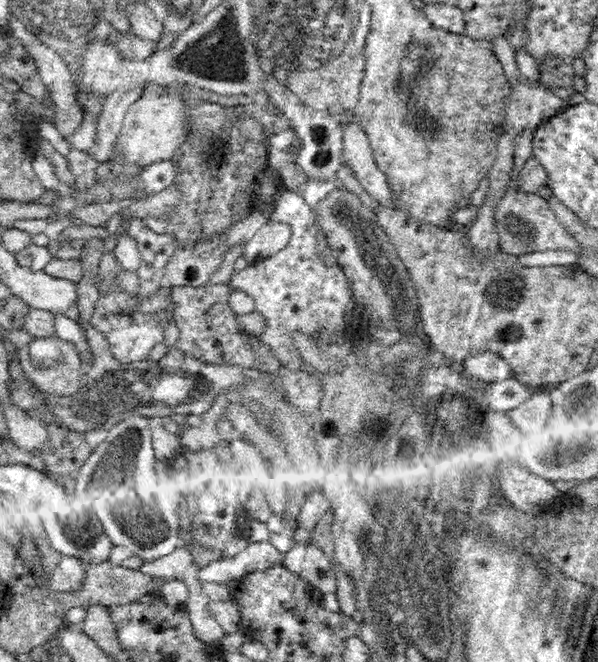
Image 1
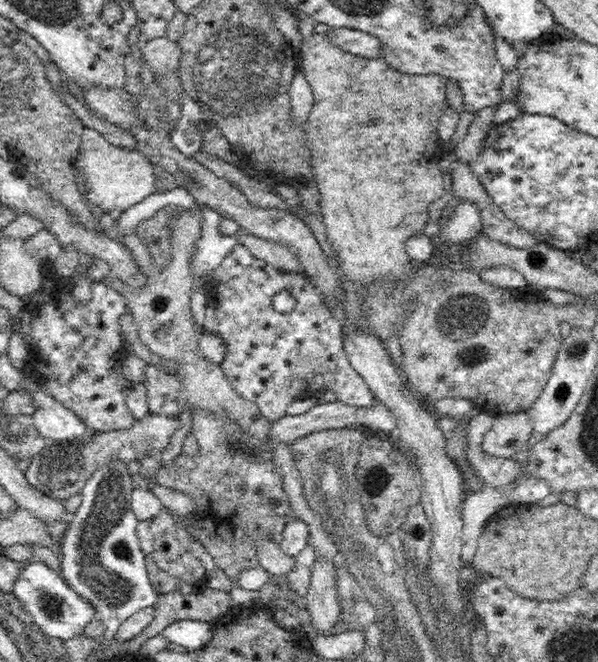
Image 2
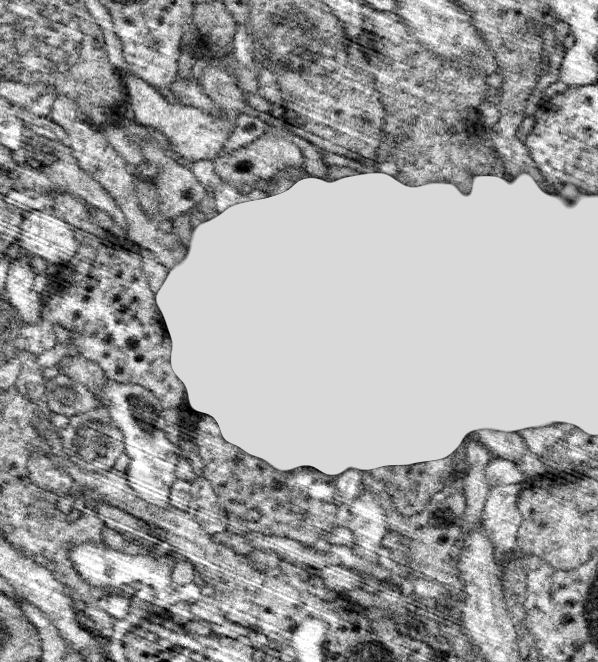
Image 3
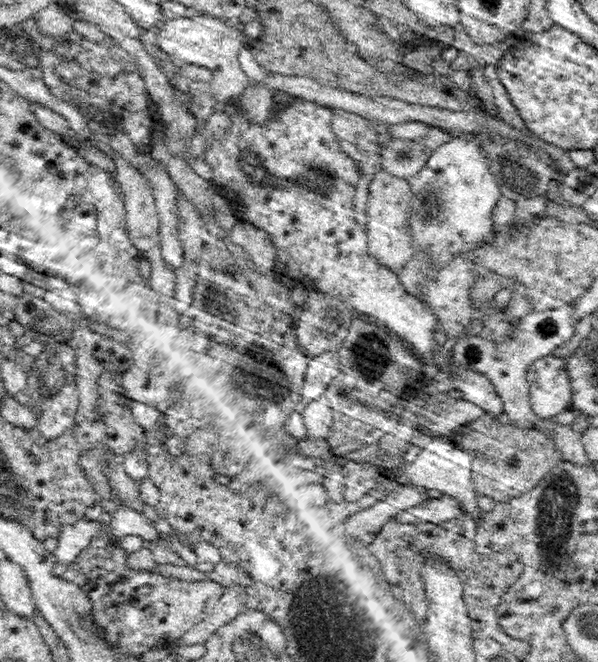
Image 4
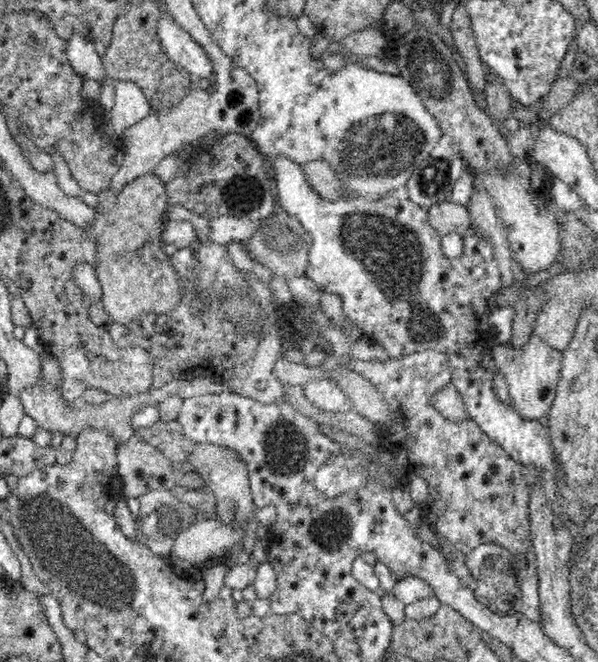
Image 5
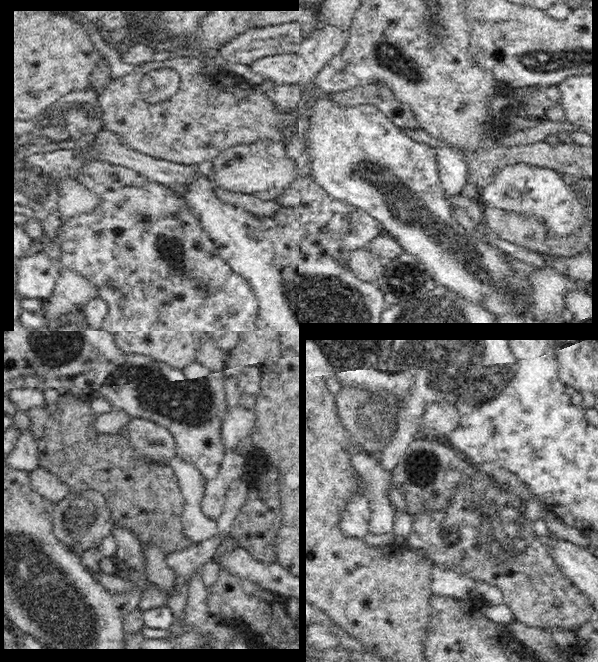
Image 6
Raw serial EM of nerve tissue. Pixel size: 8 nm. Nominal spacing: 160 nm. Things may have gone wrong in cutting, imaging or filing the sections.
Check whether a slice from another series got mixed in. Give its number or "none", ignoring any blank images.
none

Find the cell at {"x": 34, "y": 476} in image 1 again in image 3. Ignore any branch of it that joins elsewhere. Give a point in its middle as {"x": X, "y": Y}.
{"x": 104, "y": 568}

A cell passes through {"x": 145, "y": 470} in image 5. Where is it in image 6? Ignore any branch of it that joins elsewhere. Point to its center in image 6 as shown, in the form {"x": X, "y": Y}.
{"x": 156, "y": 566}

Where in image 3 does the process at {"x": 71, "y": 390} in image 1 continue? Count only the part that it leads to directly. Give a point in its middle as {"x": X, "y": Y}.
{"x": 65, "y": 398}

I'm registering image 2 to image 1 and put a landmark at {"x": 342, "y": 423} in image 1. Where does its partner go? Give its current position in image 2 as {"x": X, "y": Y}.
{"x": 311, "y": 464}

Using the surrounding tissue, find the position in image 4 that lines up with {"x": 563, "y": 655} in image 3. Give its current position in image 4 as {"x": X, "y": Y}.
{"x": 503, "y": 591}

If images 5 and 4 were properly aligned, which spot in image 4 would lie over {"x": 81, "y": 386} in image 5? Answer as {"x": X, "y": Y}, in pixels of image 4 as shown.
{"x": 169, "y": 496}

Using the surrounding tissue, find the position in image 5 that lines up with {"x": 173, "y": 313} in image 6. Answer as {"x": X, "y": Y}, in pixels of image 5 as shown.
{"x": 392, "y": 429}

